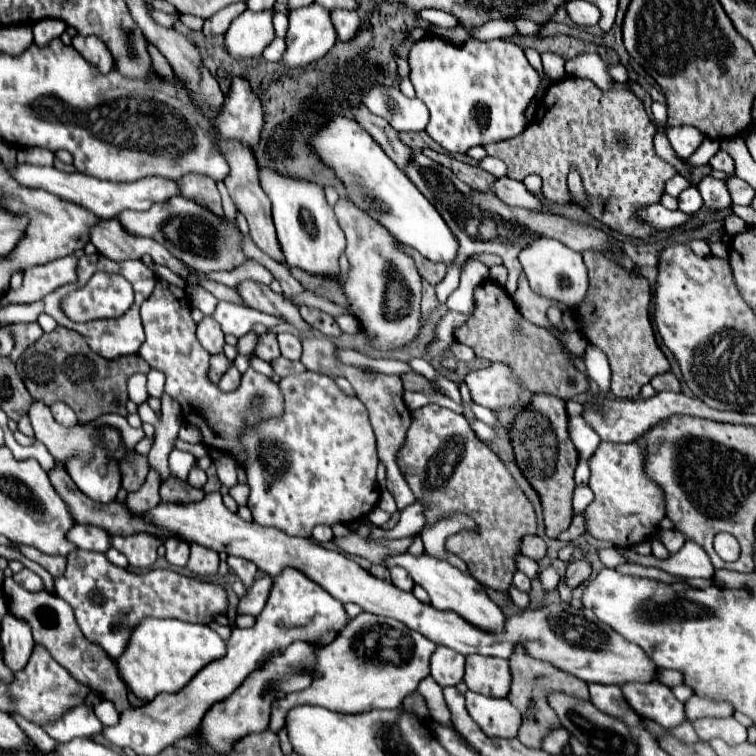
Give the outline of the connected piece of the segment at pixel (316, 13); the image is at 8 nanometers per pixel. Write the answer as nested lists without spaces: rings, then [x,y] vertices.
[[[310,4],[290,12],[290,28],[286,36],[286,52],[282,62],[286,66],[306,66],[320,60],[338,40],[330,10],[320,4]]]

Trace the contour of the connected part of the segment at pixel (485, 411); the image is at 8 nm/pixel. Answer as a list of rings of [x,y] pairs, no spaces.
[[[472,403],[471,409],[476,415],[476,418],[483,421],[485,424],[487,424],[490,427],[494,427],[495,425],[495,417],[492,413],[492,411],[486,407],[477,405]]]

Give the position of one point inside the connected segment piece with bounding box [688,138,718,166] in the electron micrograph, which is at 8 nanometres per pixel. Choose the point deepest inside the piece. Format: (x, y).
(708, 148)

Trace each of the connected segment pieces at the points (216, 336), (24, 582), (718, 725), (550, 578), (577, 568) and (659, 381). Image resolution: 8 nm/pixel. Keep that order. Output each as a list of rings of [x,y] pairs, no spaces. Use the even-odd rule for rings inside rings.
[[[206,316],[206,318],[198,324],[196,336],[198,336],[200,344],[204,346],[204,350],[210,352],[212,356],[224,352],[224,334],[222,334],[222,330],[214,324],[214,320],[212,320],[210,316]]]
[[[28,568],[20,570],[18,574],[14,574],[14,580],[16,580],[20,586],[24,586],[26,590],[34,590],[34,592],[38,592],[38,590],[42,590],[42,588],[44,588],[44,584],[42,584],[40,576],[38,576],[38,574],[34,574],[34,572],[32,572],[32,570],[28,570]]]
[[[698,718],[692,722],[698,738],[710,740],[710,738],[722,738],[726,744],[736,746],[746,742],[746,728],[730,718]]]
[[[547,568],[540,572],[538,578],[541,581],[542,587],[546,591],[555,589],[559,583],[560,576],[553,568]]]
[[[584,558],[580,560],[572,560],[568,570],[566,570],[566,580],[568,580],[568,586],[570,588],[576,588],[578,584],[582,584],[584,580],[588,580],[592,574],[592,564]]]
[[[666,372],[666,374],[658,374],[650,380],[650,384],[654,386],[656,392],[664,392],[664,390],[670,390],[670,392],[680,392],[680,382],[676,380],[676,376],[672,372]]]

